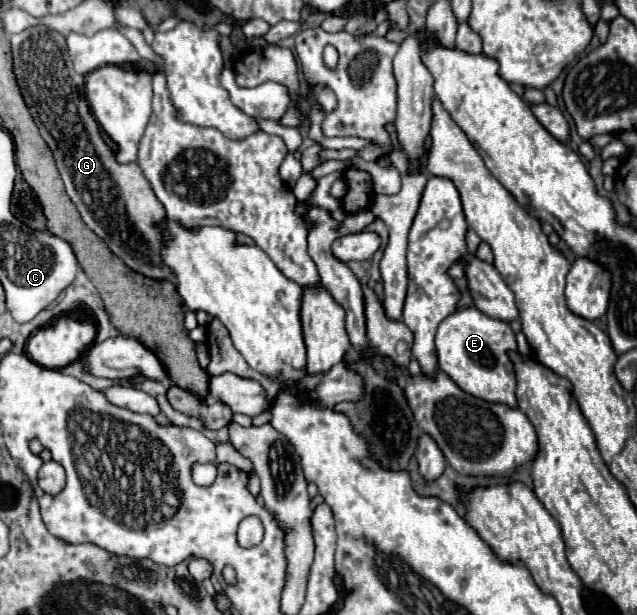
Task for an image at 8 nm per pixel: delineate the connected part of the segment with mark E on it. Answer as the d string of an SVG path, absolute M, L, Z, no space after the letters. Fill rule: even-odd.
M470 307L446 317L436 333L438 367L472 397L518 407L516 403L516 373L508 357L510 347L516 347L516 335L506 321L490 319L480 309Z

